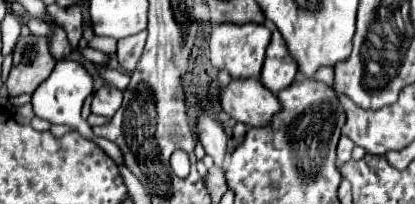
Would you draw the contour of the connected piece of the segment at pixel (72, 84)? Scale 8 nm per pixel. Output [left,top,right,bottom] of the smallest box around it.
[32,59,94,139]

